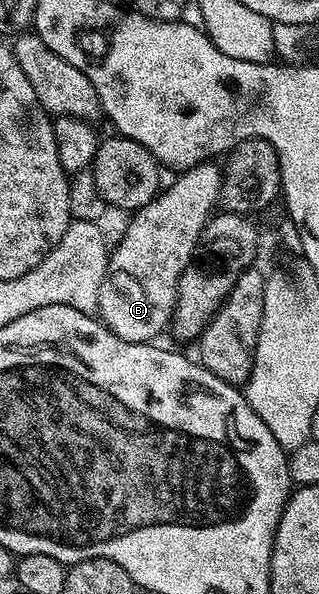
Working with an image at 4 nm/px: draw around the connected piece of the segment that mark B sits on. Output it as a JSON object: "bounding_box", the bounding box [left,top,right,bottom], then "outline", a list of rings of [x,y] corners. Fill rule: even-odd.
{"bounding_box":[98,161,222,343],"outline":[[[211,161],[191,166],[173,180],[172,186],[165,185],[155,198],[140,210],[135,211],[129,220],[129,227],[111,251],[106,276],[100,289],[100,309],[98,317],[109,330],[127,342],[151,343],[172,321],[172,310],[176,307],[176,289],[182,272],[193,261],[192,253],[196,245],[201,245],[204,225],[217,209],[220,198],[222,170]]]}

